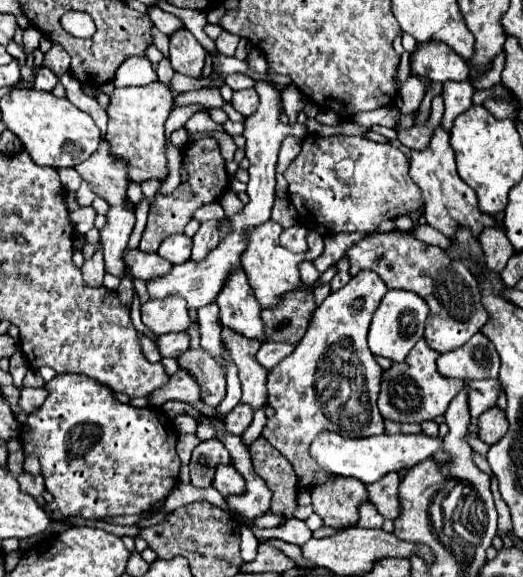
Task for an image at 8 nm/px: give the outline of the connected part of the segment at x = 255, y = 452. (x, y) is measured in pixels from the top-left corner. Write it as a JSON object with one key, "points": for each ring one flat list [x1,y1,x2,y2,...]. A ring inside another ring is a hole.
{"points":[[263,437,249,445,255,473,267,483,273,493,271,511,273,515,293,519,297,509,297,475,291,463]]}

